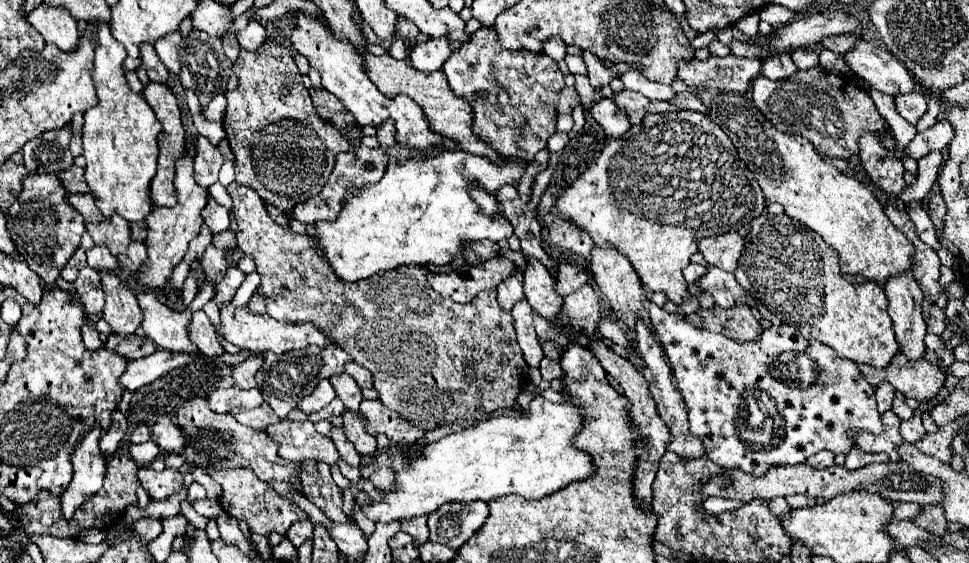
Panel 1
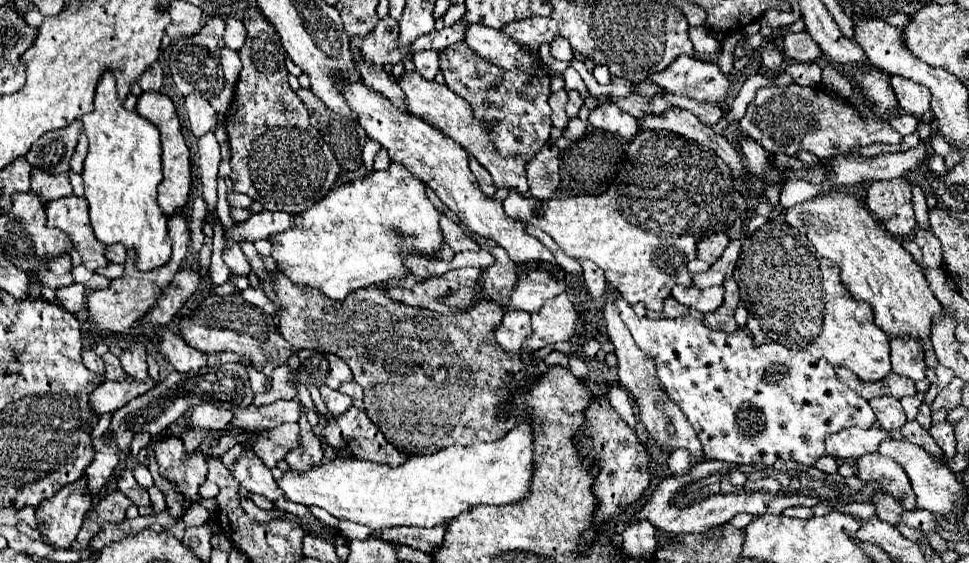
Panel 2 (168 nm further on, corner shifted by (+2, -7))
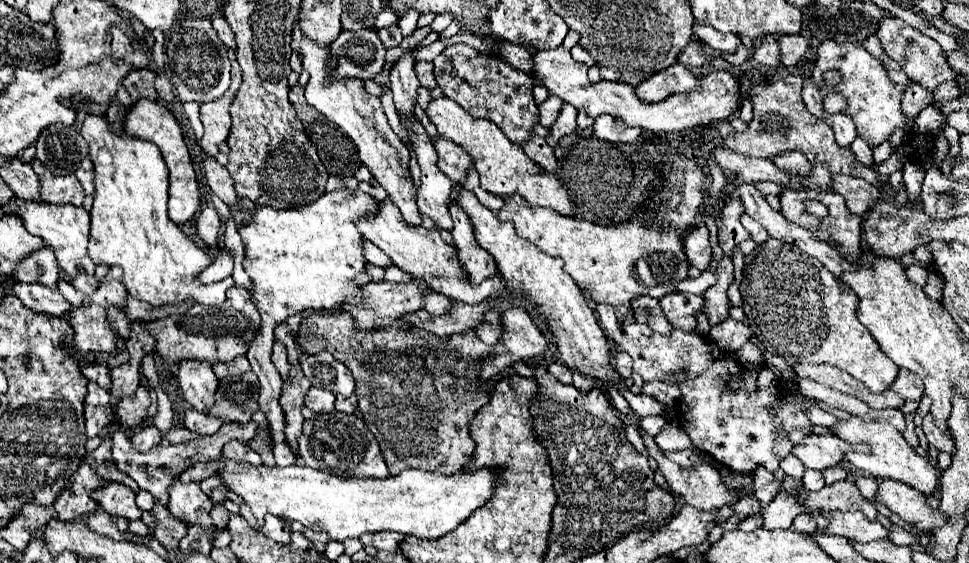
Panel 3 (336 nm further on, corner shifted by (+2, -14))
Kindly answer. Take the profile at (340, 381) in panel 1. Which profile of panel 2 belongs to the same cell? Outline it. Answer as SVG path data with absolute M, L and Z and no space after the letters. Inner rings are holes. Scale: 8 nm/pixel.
M322 385L320 393L322 393L322 399L324 399L324 403L332 415L342 415L344 411L348 411L352 407L352 397L344 395L340 391L334 391L334 389Z

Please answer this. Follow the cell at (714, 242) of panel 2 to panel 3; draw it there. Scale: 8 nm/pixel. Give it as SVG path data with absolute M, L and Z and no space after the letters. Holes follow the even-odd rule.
M696 224L694 230L682 240L684 254L688 262L700 270L706 270L712 260L712 248L710 248L710 238L708 238L708 228L704 224Z

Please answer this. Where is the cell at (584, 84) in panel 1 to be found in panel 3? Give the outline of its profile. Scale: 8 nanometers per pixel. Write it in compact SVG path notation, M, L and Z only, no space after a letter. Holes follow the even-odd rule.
M564 104L560 116L558 116L556 122L550 126L550 134L548 134L546 142L548 142L552 148L556 148L558 140L560 140L562 136L566 136L566 134L574 134L574 130L576 130L576 110L574 110L570 104Z

